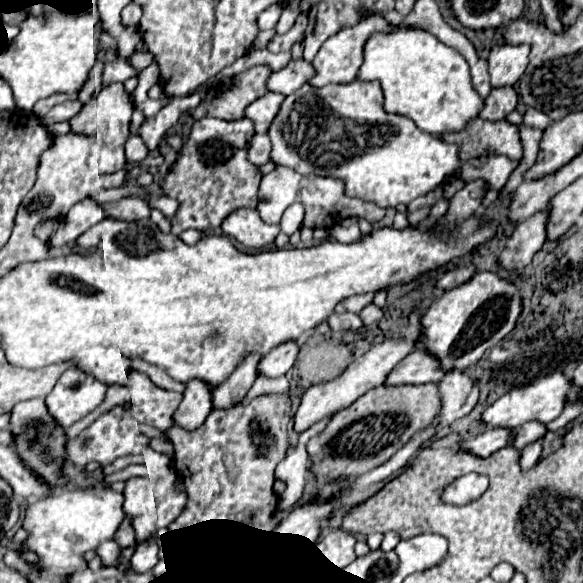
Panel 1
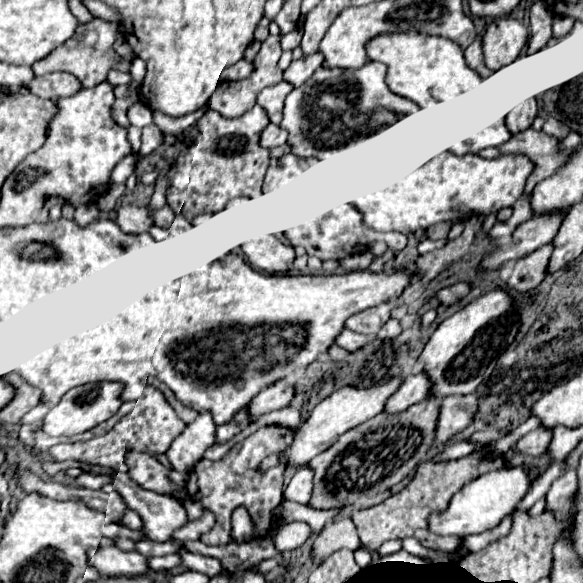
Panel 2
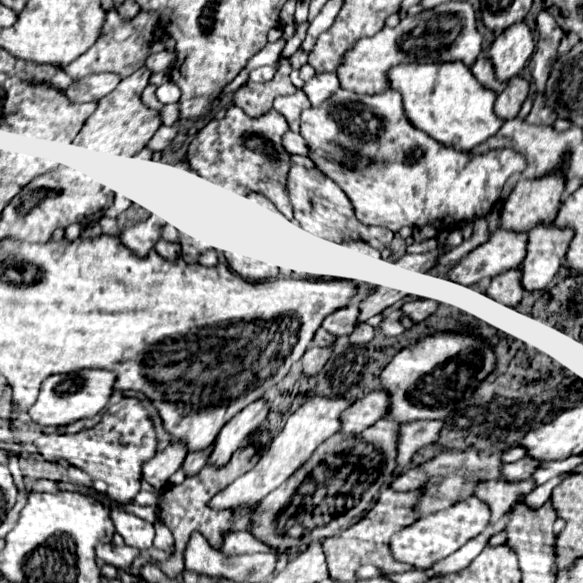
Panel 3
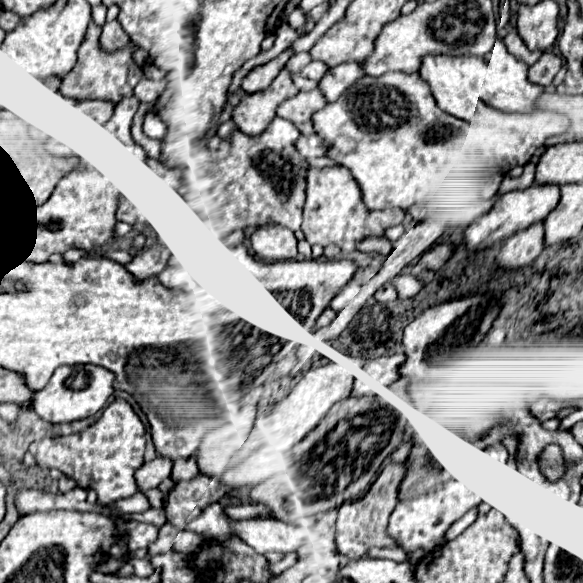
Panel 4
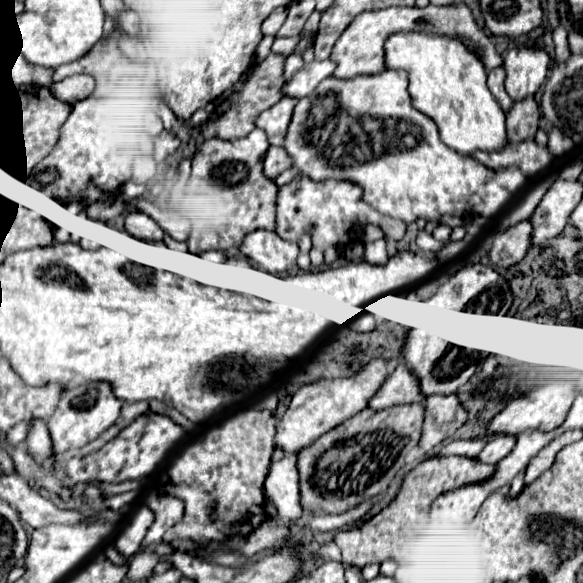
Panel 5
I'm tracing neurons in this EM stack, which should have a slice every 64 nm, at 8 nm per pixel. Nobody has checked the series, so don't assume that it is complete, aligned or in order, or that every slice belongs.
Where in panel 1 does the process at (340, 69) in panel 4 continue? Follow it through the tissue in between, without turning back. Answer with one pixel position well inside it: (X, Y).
(290, 79)

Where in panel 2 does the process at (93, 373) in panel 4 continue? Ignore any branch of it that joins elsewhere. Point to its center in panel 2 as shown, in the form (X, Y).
(83, 408)

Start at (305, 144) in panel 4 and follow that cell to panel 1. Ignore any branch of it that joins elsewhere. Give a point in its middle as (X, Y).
(259, 152)

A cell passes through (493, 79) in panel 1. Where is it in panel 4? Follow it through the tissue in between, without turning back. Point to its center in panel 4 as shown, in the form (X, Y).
(537, 24)

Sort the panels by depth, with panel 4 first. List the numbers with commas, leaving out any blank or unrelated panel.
4, 3, 2, 5, 1

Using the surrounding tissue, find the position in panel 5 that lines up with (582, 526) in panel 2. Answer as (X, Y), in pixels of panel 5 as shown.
(552, 518)

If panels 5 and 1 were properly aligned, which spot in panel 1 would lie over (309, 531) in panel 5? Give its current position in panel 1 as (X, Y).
(313, 507)

